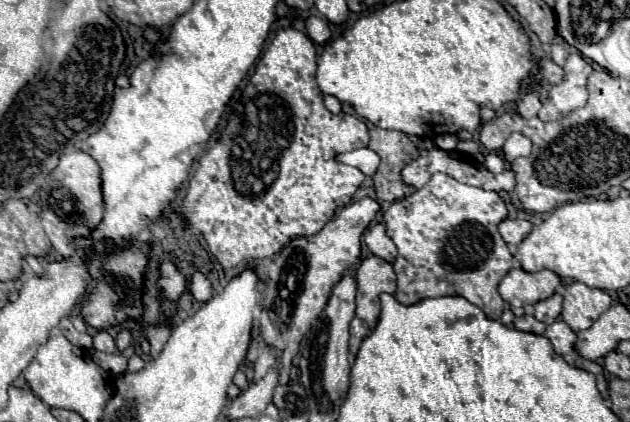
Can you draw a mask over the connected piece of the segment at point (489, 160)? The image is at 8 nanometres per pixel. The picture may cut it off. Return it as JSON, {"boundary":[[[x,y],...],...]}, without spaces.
{"boundary":[[[486,154],[484,156],[484,166],[494,174],[500,174],[500,172],[506,170],[506,162],[498,154]]]}

